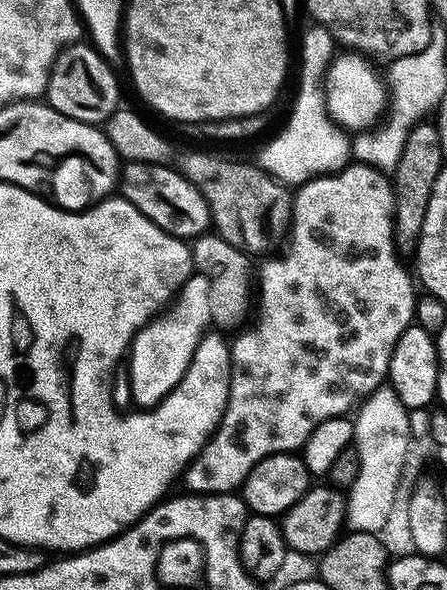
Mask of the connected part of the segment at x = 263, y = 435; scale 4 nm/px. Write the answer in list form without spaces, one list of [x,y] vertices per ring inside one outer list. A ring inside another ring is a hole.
[[[348,164],[337,174],[313,178],[311,182],[306,182],[293,191],[290,220],[288,231],[290,251],[283,258],[271,257],[266,260],[271,260],[271,262],[263,264],[262,275],[259,278],[257,275],[256,278],[256,318],[258,314],[258,323],[251,330],[243,329],[237,335],[239,338],[230,342],[230,395],[224,416],[218,427],[214,429],[213,436],[209,438],[204,444],[204,448],[186,468],[185,489],[195,494],[229,494],[237,491],[241,487],[242,481],[248,476],[248,472],[252,472],[252,468],[256,468],[256,464],[260,464],[260,460],[273,454],[301,451],[308,436],[312,436],[316,424],[329,418],[341,418],[349,415],[355,403],[387,381],[392,348],[396,344],[396,340],[400,340],[403,332],[414,322],[416,282],[411,271],[409,274],[402,267],[403,259],[399,256],[394,245],[394,188],[391,179],[383,171],[375,169],[374,166]]]

